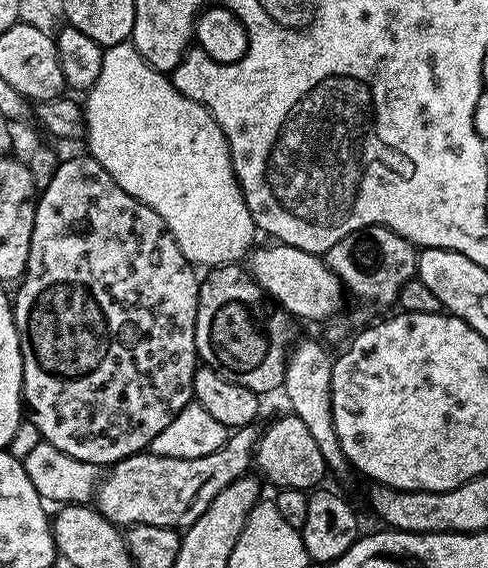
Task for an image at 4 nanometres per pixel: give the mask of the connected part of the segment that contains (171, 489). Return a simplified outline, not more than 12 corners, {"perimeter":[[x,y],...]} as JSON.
{"perimeter":[[260,427],[209,456],[144,452],[102,475],[120,528],[192,526],[252,469]]}

